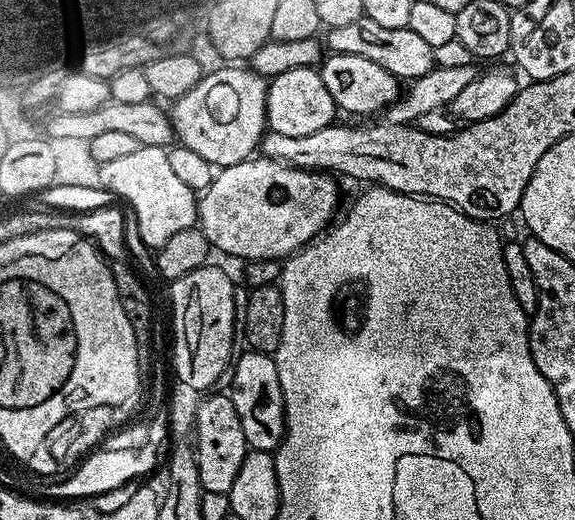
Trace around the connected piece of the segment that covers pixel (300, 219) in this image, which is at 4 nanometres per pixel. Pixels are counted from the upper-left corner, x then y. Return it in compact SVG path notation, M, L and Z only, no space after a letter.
M251 158L223 168L215 175L214 181L201 193L197 227L202 229L211 249L218 251L219 248L230 256L239 256L242 262L258 259L281 261L293 256L310 241L317 240L331 227L334 211L338 208L337 182L333 175L324 172L309 172L291 164L281 164L278 160Z

